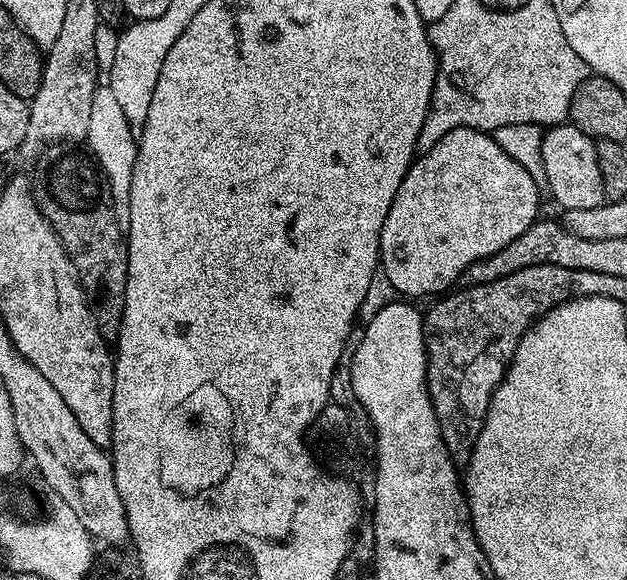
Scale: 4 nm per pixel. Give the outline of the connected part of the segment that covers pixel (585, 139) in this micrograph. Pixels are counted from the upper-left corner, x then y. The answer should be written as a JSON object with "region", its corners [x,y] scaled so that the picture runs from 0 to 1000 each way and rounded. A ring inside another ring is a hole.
{"region":[[[885,216],[868,228],[863,243],[863,288],[876,312],[876,329],[895,360],[941,360],[967,348],[968,324],[959,303],[954,241],[912,216]]]}

